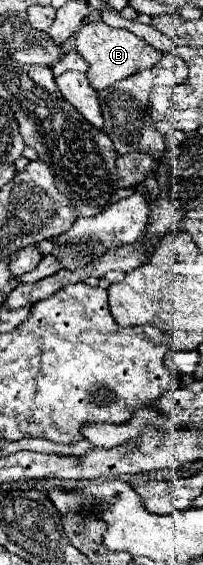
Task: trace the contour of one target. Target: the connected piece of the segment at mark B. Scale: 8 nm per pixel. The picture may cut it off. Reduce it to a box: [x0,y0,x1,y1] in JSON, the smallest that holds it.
[75,21,157,91]

